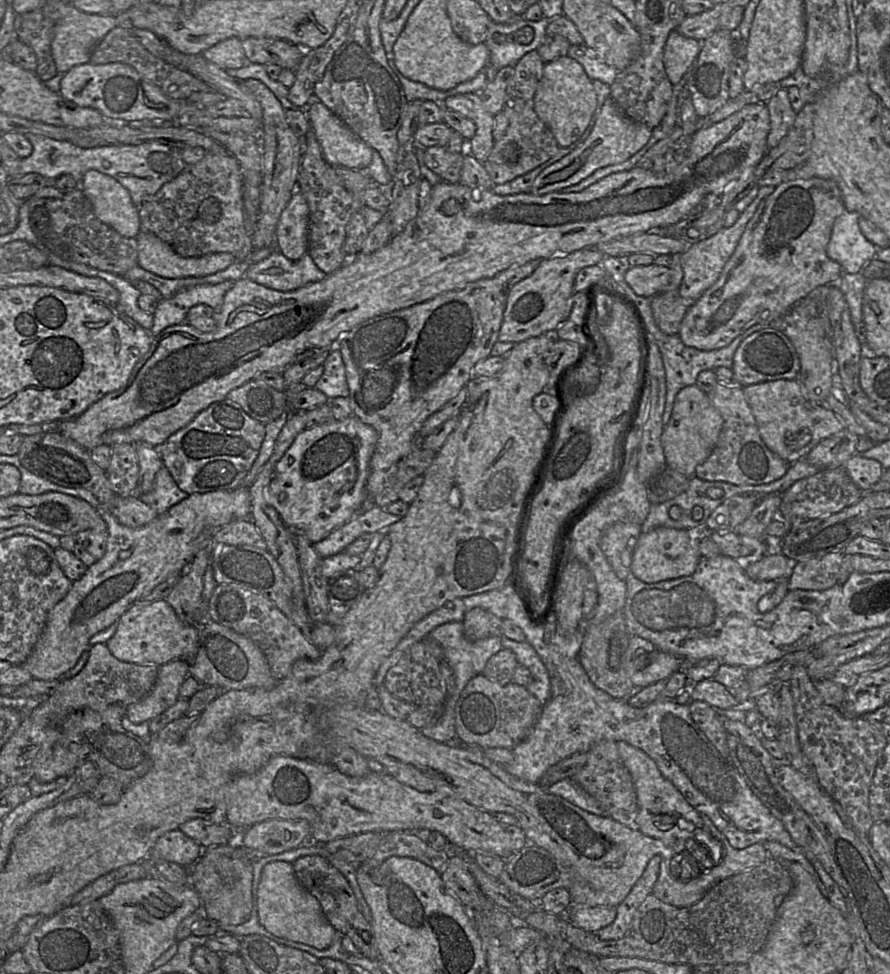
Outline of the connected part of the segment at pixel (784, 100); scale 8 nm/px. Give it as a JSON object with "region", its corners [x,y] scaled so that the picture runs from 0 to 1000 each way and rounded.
{"region":[[[874,89],[871,97],[861,105],[865,122],[862,140],[864,153],[872,151],[893,124],[892,115],[885,101],[885,92]]]}

